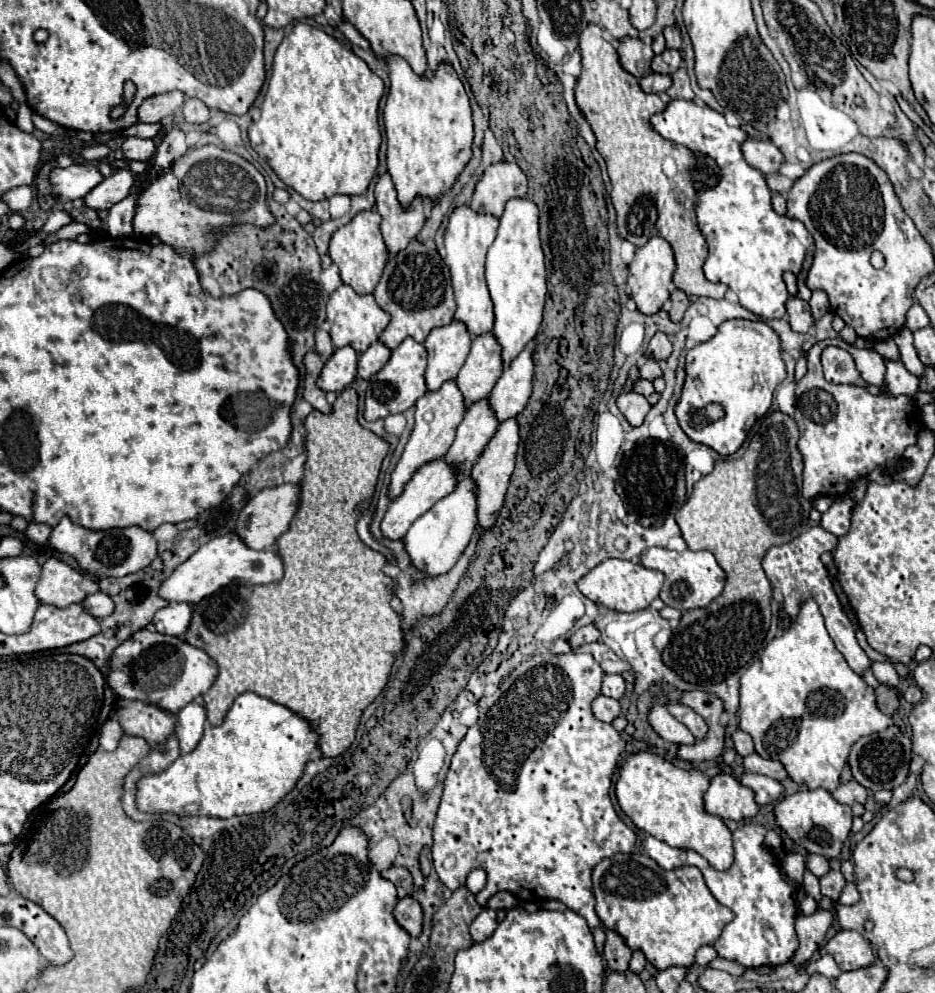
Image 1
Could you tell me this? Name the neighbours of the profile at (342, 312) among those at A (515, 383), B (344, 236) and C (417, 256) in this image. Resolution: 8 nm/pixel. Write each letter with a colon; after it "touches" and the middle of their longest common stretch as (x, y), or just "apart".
A: apart
B: touches (354, 290)
C: touches (382, 310)

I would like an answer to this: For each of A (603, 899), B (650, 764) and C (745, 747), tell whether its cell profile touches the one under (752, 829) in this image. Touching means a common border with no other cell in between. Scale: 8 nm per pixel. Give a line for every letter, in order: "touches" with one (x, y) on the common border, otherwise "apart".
A: touches (706, 886)
B: touches (698, 852)
C: apart

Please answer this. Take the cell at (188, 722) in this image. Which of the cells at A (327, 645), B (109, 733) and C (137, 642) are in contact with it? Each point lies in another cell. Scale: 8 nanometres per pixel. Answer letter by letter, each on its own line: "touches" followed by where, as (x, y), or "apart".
A: touches (205, 714)
B: apart
C: touches (185, 706)

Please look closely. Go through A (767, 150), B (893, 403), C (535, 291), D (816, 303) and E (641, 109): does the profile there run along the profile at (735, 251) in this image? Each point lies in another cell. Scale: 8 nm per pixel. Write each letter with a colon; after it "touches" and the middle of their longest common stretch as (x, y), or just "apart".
A: touches (746, 159)
B: apart
C: apart
D: apart
E: touches (685, 146)

